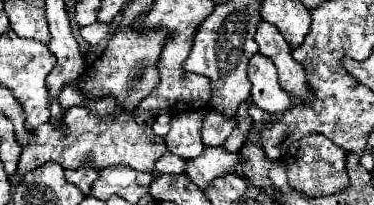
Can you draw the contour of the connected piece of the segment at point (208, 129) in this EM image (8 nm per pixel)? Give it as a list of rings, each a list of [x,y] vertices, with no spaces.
[[[210,112],[202,118],[202,132],[200,132],[200,138],[202,138],[202,144],[206,148],[214,148],[214,146],[222,146],[224,140],[230,136],[232,128],[236,126],[236,120],[234,118],[228,118],[224,120],[224,116],[220,116],[218,112]]]

